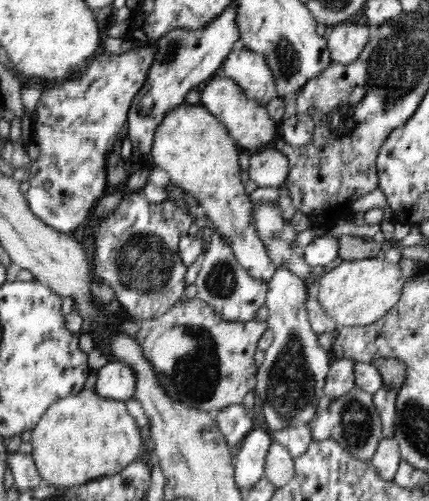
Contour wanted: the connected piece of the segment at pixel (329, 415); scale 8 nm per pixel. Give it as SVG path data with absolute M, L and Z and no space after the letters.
M356 386L347 393L331 400L329 406L318 413L311 427L314 441L335 440L346 452L360 460L371 459L382 436L380 413L373 401L373 395Z

